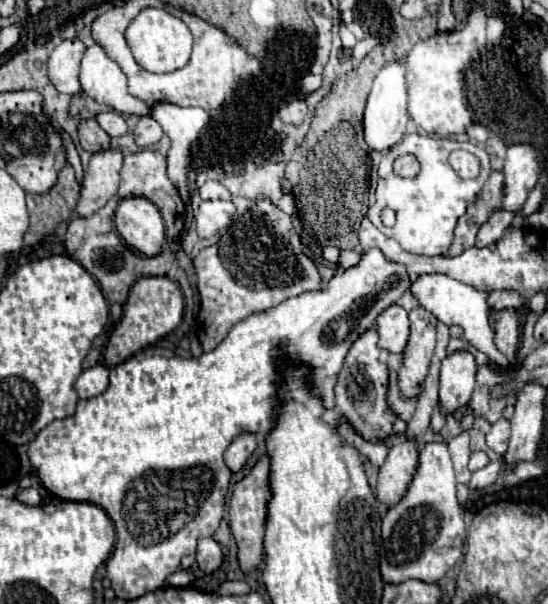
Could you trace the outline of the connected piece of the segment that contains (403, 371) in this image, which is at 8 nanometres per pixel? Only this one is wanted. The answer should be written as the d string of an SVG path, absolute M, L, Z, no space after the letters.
M416 307L410 313L410 341L404 351L404 363L400 367L400 389L404 397L416 397L420 385L426 379L430 357L436 347L436 323L438 319L424 307Z

